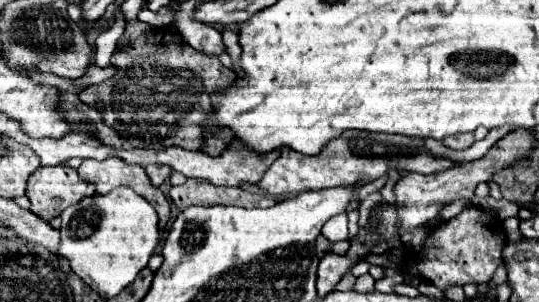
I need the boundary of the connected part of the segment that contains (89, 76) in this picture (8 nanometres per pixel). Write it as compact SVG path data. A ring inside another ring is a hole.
M91 64L88 67L87 72L81 78L75 81L75 85L81 86L81 88L85 89L87 86L95 85L97 83L100 84L113 77L116 71L116 68L110 66L100 69Z

